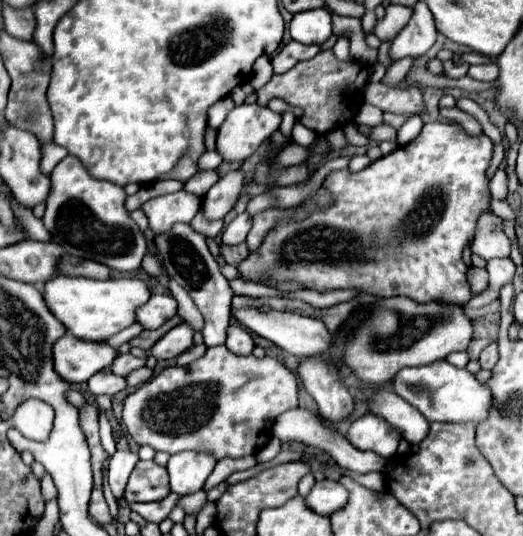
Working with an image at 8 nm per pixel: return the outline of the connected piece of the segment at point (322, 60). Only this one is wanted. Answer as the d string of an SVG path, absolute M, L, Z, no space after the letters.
M324 50L280 76L274 74L272 80L258 90L258 104L266 104L270 98L282 98L290 106L298 106L304 110L302 124L306 128L318 134L326 134L354 120L356 112L364 104L364 88L368 82L370 66L366 62L342 62L332 54L332 50Z

